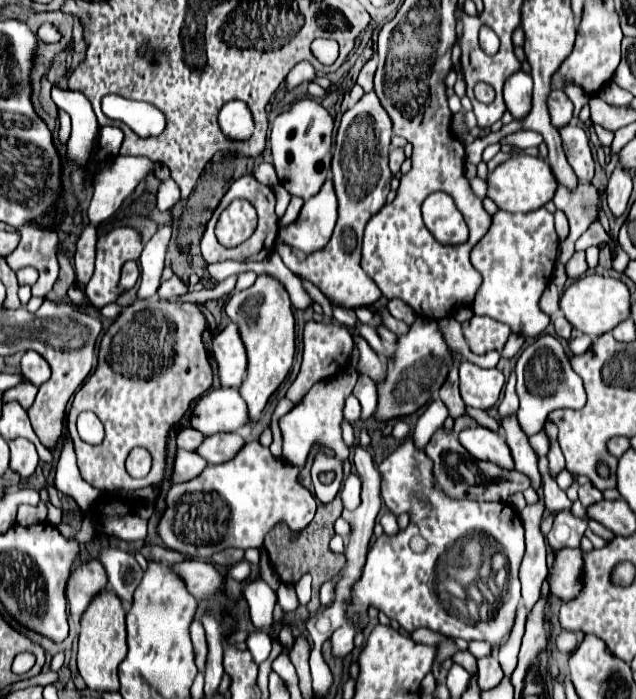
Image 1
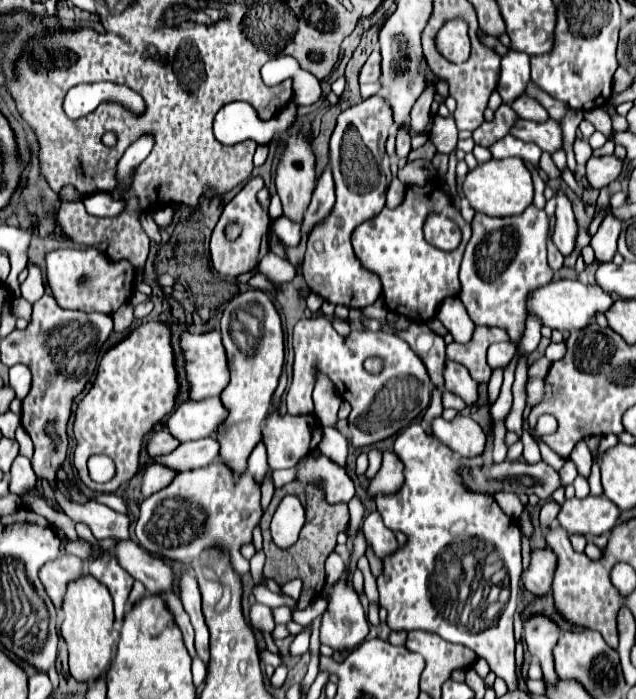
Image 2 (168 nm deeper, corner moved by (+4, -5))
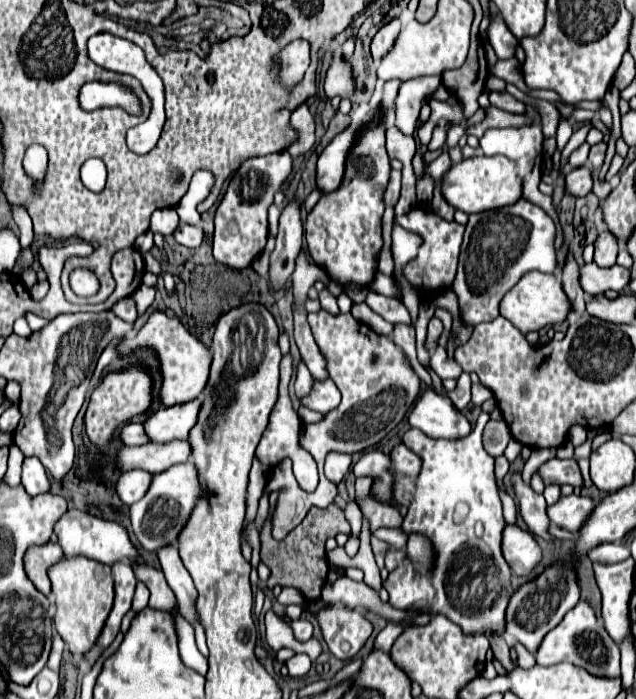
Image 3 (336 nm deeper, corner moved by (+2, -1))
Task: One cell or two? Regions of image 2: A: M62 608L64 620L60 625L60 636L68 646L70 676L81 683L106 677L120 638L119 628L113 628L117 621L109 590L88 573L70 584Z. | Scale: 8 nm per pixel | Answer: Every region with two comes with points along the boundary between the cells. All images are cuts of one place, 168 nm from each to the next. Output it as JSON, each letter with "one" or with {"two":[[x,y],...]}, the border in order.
{"A":"one"}

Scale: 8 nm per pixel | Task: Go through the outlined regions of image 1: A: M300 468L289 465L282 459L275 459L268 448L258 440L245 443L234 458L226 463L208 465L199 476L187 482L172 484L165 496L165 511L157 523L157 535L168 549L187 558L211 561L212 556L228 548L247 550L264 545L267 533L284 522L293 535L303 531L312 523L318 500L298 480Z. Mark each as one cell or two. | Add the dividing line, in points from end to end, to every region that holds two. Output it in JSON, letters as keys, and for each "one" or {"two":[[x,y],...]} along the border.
{"A":"one"}

